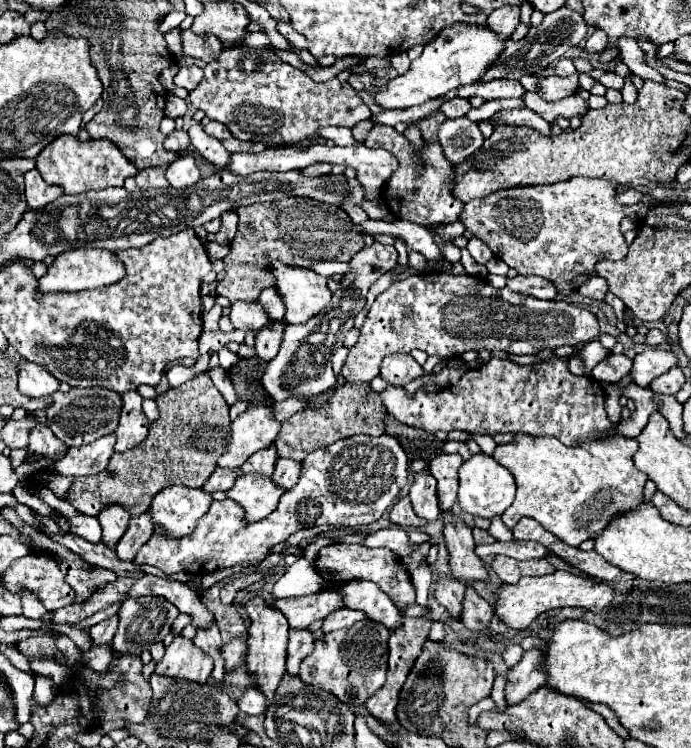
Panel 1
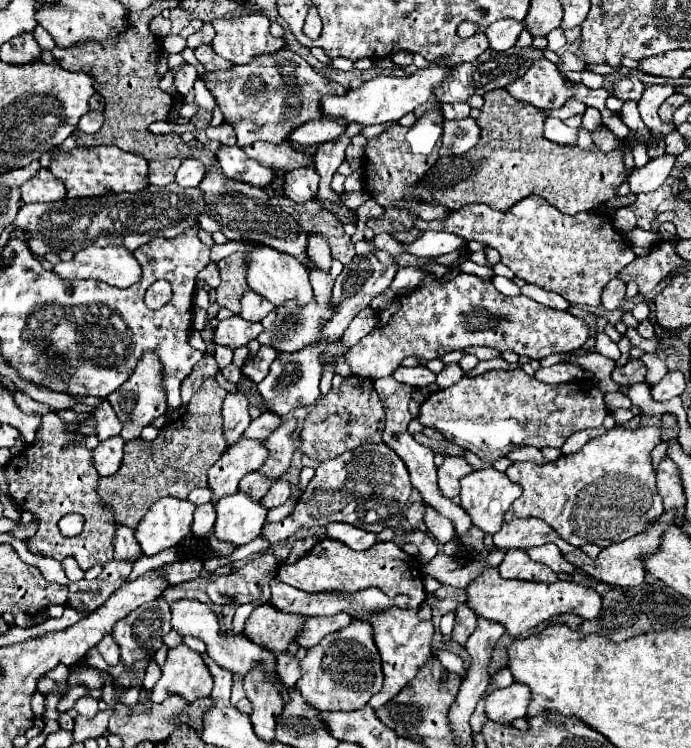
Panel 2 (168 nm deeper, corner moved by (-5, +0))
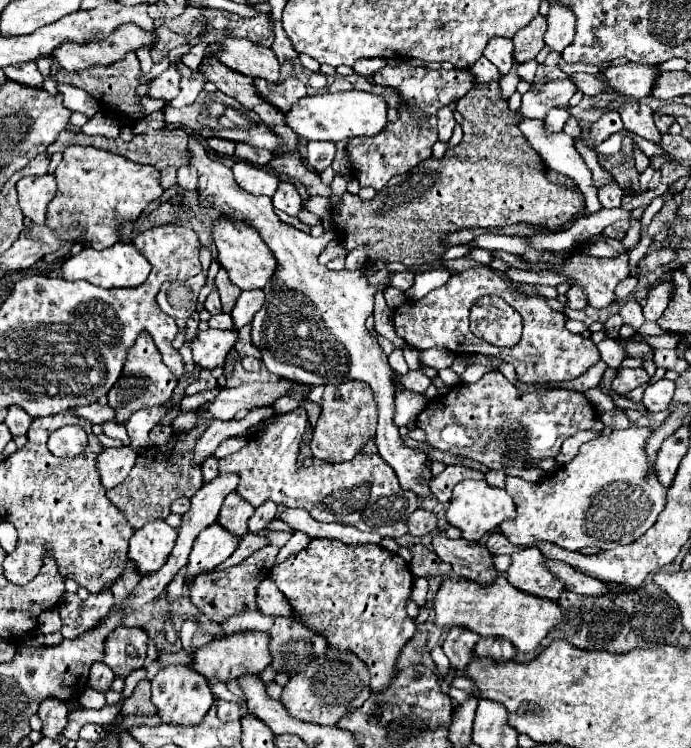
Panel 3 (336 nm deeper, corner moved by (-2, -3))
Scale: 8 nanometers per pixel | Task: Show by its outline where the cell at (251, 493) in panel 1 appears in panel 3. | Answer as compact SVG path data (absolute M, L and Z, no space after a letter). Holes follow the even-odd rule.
M212 524L212 528L206 528L200 532L200 536L194 540L192 552L188 556L186 564L186 580L196 578L198 574L210 572L216 566L220 566L238 546L240 538L234 540L222 526Z

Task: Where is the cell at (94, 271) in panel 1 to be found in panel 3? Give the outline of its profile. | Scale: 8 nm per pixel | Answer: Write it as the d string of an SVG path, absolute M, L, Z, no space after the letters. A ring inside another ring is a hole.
M116 242L106 250L92 250L84 248L80 254L70 256L62 266L62 276L66 280L86 280L100 288L126 288L126 286L140 286L150 274L150 262L142 258L142 254L130 242Z

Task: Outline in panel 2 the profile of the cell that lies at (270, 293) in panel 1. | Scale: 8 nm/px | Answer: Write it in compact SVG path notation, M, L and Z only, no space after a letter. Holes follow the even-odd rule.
M253 291L245 293L241 317L245 317L247 321L261 321L271 311L275 311L275 307L269 301L265 301L265 297L261 297L259 293L253 293Z

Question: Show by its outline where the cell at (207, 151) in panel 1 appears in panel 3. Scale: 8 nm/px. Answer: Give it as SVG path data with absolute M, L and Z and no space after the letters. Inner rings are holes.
M236 162L232 166L236 184L240 188L244 188L246 192L254 194L254 196L274 196L276 186L278 186L278 178L268 174L264 168L252 166L248 162Z

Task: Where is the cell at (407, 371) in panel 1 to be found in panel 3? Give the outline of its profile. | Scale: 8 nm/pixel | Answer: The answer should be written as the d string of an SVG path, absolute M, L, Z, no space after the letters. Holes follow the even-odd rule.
M410 370L408 374L402 376L402 384L406 390L410 392L416 392L416 394L422 394L428 386L430 386L430 378L418 370Z

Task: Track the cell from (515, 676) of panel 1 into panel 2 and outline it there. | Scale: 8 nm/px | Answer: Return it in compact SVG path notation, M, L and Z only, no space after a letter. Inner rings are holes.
M513 683L505 689L497 689L487 697L485 713L491 721L511 723L517 717L525 717L531 703L531 689L523 683Z

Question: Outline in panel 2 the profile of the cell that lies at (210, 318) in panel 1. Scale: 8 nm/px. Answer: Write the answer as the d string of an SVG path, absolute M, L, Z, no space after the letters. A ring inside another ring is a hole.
M215 345L215 359L217 359L219 367L225 369L225 365L229 365L233 361L233 349L227 345Z

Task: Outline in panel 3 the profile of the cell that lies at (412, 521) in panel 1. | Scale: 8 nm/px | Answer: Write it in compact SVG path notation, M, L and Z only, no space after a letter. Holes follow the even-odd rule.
M420 508L418 512L414 512L414 514L410 516L408 528L410 528L410 532L408 532L410 536L422 538L422 536L426 536L426 534L432 534L432 532L436 530L436 516L434 516L432 512Z

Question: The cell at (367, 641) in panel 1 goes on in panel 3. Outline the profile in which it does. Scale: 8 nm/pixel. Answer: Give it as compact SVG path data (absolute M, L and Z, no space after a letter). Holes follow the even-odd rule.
M328 648L324 656L312 660L304 672L292 676L288 684L282 688L280 702L286 712L302 722L312 724L336 724L346 712L360 708L364 700L370 696L370 672L360 664L356 656L334 652Z

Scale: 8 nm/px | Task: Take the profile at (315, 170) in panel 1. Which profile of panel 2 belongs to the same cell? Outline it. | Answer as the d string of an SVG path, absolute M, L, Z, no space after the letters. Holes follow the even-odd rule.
M299 167L299 169L287 171L283 177L285 177L283 195L289 195L297 203L315 199L319 179L321 179L315 167Z

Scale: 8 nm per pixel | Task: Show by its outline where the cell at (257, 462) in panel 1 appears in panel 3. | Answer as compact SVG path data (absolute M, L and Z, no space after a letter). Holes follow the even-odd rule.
M236 492L228 494L224 506L218 514L218 524L226 528L232 536L244 536L248 532L248 518L254 514L254 508L242 500Z

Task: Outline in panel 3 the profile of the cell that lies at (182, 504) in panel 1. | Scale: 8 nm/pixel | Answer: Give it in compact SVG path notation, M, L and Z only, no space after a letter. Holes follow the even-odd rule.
M156 520L154 524L146 524L134 532L130 538L128 558L134 562L134 568L140 576L150 576L158 572L168 560L178 532L168 528L164 520Z

